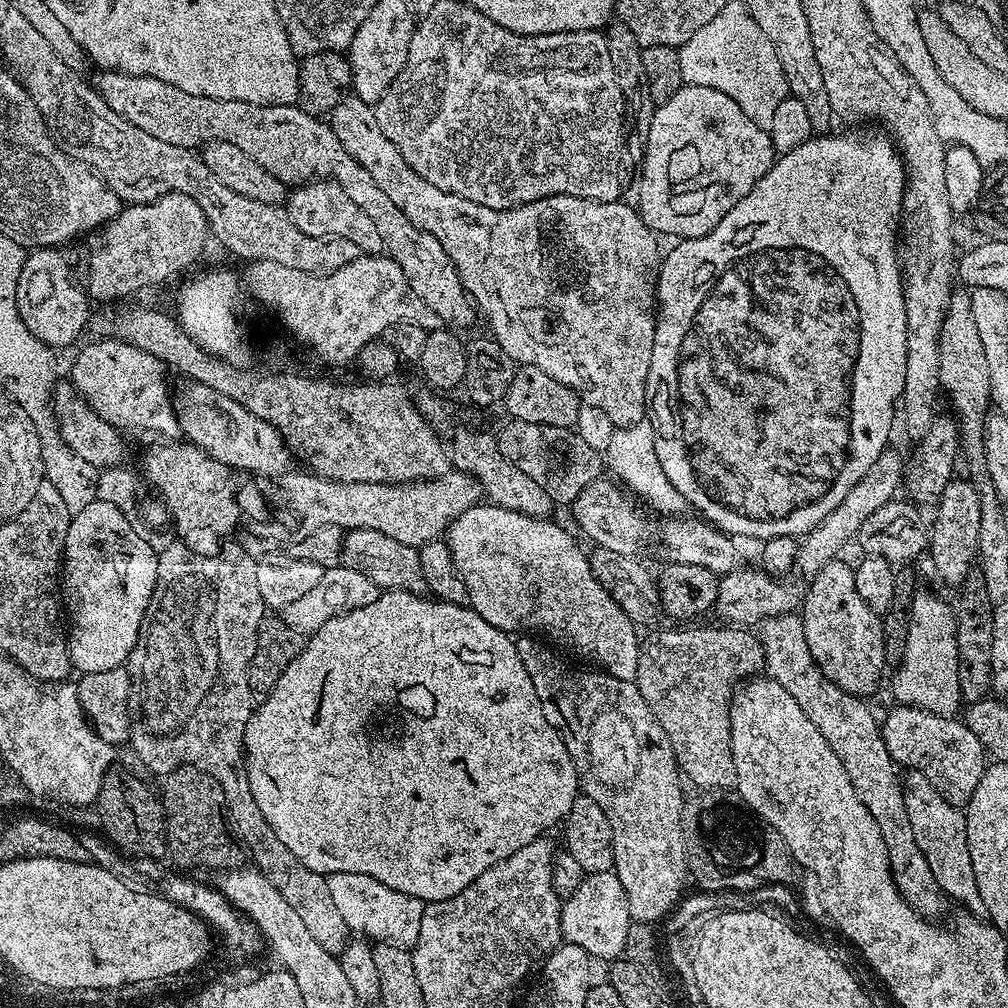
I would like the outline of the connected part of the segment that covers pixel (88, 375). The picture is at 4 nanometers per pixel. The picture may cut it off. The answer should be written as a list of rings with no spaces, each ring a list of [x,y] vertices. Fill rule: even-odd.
[[[96,338],[76,356],[70,383],[106,422],[122,432],[170,434],[179,429],[173,401],[168,400],[166,365],[154,354],[116,339]]]

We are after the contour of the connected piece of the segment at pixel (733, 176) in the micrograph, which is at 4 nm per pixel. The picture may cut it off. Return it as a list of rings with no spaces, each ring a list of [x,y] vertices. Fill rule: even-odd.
[[[685,84],[670,102],[659,105],[652,113],[644,163],[639,169],[639,214],[646,226],[661,237],[696,240],[710,234],[727,212],[754,190],[756,183],[770,171],[777,156],[767,128],[750,122],[734,98],[722,94],[722,90],[710,90],[710,86]]]

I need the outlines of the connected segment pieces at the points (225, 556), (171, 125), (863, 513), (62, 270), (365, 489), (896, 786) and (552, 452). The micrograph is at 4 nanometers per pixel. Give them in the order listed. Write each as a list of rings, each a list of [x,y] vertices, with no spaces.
[[[172,544],[169,548],[163,549],[161,547],[159,549],[156,561],[158,562],[156,585],[152,591],[152,597],[140,627],[140,636],[136,639],[134,650],[128,655],[128,663],[126,665],[138,692],[140,688],[140,721],[132,728],[132,748],[136,751],[141,762],[150,771],[157,772],[157,777],[160,778],[168,776],[181,764],[189,764],[198,770],[206,770],[206,774],[210,774],[210,778],[214,778],[218,782],[218,786],[222,786],[222,790],[228,799],[228,814],[231,823],[234,825],[235,835],[239,839],[241,836],[245,844],[243,844],[243,847],[245,849],[248,847],[252,851],[252,856],[256,859],[253,860],[255,867],[259,868],[265,876],[268,876],[270,882],[274,882],[274,886],[278,886],[280,893],[288,899],[290,906],[294,906],[294,910],[298,910],[298,918],[302,918],[302,922],[306,925],[306,930],[310,930],[314,942],[318,942],[318,946],[322,946],[322,950],[333,954],[343,953],[350,943],[350,929],[346,926],[346,918],[342,918],[342,914],[336,909],[334,902],[330,899],[330,886],[327,879],[321,876],[320,873],[302,866],[302,862],[298,862],[298,858],[294,858],[294,854],[290,854],[290,850],[286,850],[286,846],[278,838],[278,834],[274,834],[274,830],[270,830],[270,822],[266,822],[266,818],[262,818],[262,810],[258,810],[258,802],[254,802],[254,793],[250,790],[248,765],[244,759],[244,731],[246,730],[246,722],[250,722],[254,711],[254,693],[248,681],[248,671],[250,670],[250,662],[254,658],[258,626],[266,615],[266,605],[262,598],[262,590],[258,590],[257,557],[255,555],[251,556],[248,552],[243,552],[240,548],[228,548],[221,556],[207,556],[204,552],[195,552],[188,544]]]
[[[104,70],[99,74],[100,81],[95,81],[94,87],[106,106],[110,106],[110,110],[126,122],[138,126],[138,130],[154,134],[154,138],[161,142],[193,150],[215,140],[230,142],[238,146],[238,150],[250,154],[258,166],[266,166],[266,170],[270,170],[270,174],[278,177],[285,186],[299,186],[317,178],[338,182],[338,186],[350,194],[352,201],[366,210],[374,226],[378,226],[387,255],[402,266],[414,294],[418,294],[418,298],[422,298],[422,302],[426,302],[426,306],[430,306],[445,325],[461,330],[478,320],[472,298],[462,286],[454,262],[450,262],[446,250],[442,250],[442,242],[411,224],[406,214],[390,202],[386,190],[377,186],[366,166],[357,162],[346,152],[342,142],[338,142],[338,134],[334,134],[327,119],[311,116],[296,104],[219,100],[186,94],[186,90],[178,90],[178,86],[170,86],[170,82],[162,82],[153,76],[135,76],[115,70]]]
[[[892,446],[885,448],[884,453],[878,458],[876,467],[868,473],[868,476],[862,478],[862,482],[858,486],[854,486],[854,490],[850,490],[850,494],[846,494],[846,498],[841,504],[828,514],[815,530],[803,537],[798,548],[798,572],[800,568],[800,572],[805,578],[815,576],[818,569],[837,559],[841,555],[840,551],[851,540],[853,543],[859,537],[862,522],[866,522],[866,518],[870,518],[870,514],[874,514],[874,510],[878,510],[878,506],[886,506],[886,502],[897,499],[899,492],[896,491],[899,488],[901,491],[902,481],[906,476],[906,460],[905,457],[903,460],[894,448]]]
[[[59,247],[34,248],[25,255],[22,274],[18,274],[16,305],[26,326],[43,344],[61,350],[72,344],[89,327],[90,297],[83,287],[72,281],[72,268]]]
[[[455,470],[445,471],[437,480],[413,480],[410,484],[343,484],[303,471],[294,473],[284,488],[292,495],[292,512],[300,519],[299,531],[304,534],[322,526],[378,530],[378,534],[387,534],[418,550],[426,542],[441,539],[459,516],[482,500],[477,480]]]
[[[788,613],[769,617],[761,623],[760,637],[767,675],[776,680],[778,686],[782,686],[782,690],[786,690],[786,694],[790,694],[790,698],[802,706],[802,714],[806,714],[806,718],[818,726],[818,734],[822,734],[830,750],[838,754],[838,762],[842,762],[854,790],[878,822],[886,842],[892,876],[905,902],[919,916],[940,918],[936,916],[943,914],[946,897],[940,891],[922,850],[918,850],[918,842],[914,842],[910,814],[906,812],[902,776],[890,750],[886,750],[878,716],[876,720],[875,714],[864,705],[867,703],[861,697],[842,690],[824,677],[806,643],[804,621],[799,615]]]
[[[509,419],[508,425],[498,432],[500,449],[522,474],[534,478],[546,494],[557,505],[570,506],[592,484],[592,481],[601,479],[605,471],[605,457],[594,446],[590,446],[580,436],[580,433],[570,428],[558,426],[546,426],[534,422],[522,422],[521,420]]]

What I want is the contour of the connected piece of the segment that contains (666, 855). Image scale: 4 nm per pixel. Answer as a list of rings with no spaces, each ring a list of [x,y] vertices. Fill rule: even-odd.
[[[521,635],[516,640],[518,658],[522,658],[522,666],[526,666],[526,674],[530,674],[530,682],[534,682],[534,690],[538,693],[538,702],[542,702],[542,714],[546,714],[546,722],[550,722],[550,726],[554,726],[558,730],[558,734],[562,738],[566,750],[570,750],[570,758],[574,758],[574,766],[580,779],[580,792],[583,795],[594,798],[594,802],[598,802],[598,806],[602,806],[603,812],[606,813],[606,818],[610,818],[610,830],[614,834],[614,862],[612,863],[612,867],[616,876],[622,882],[622,888],[626,890],[628,909],[630,910],[633,921],[655,925],[657,923],[656,920],[662,919],[664,915],[665,919],[675,909],[676,905],[680,903],[686,892],[684,883],[689,883],[690,880],[688,859],[684,853],[684,831],[680,825],[684,817],[686,795],[684,796],[683,790],[680,789],[682,773],[680,767],[676,765],[674,750],[670,746],[670,738],[666,738],[666,730],[662,730],[662,726],[654,718],[654,714],[650,710],[646,698],[642,698],[638,686],[633,681],[614,678],[608,672],[593,670],[588,666],[582,666],[586,668],[579,668],[578,665],[571,664],[566,657],[559,656],[554,649],[547,648],[543,643],[547,644],[543,639],[537,638],[535,635]]]

